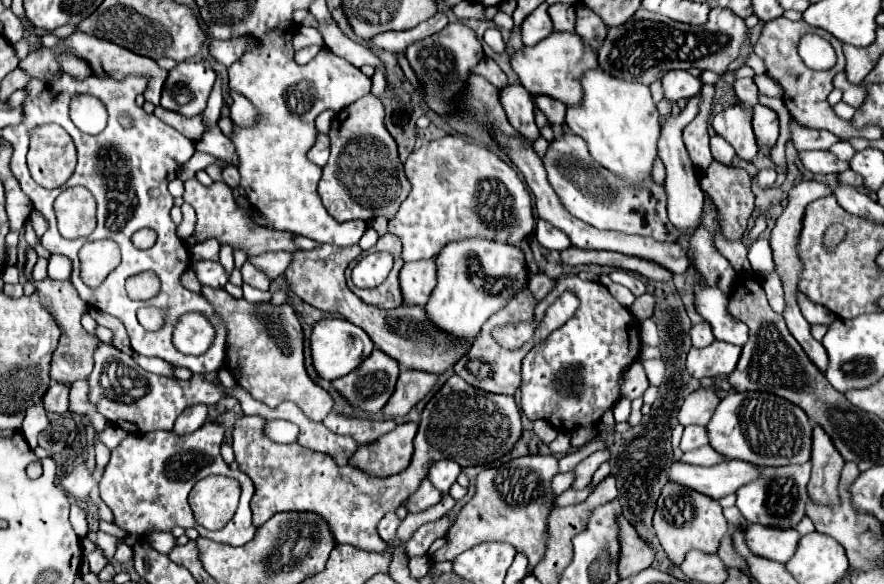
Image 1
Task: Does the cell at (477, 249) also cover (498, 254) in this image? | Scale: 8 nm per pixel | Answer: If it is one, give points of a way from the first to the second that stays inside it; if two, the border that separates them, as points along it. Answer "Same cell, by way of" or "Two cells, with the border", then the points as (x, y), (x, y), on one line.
Same cell, by way of (486, 257)

